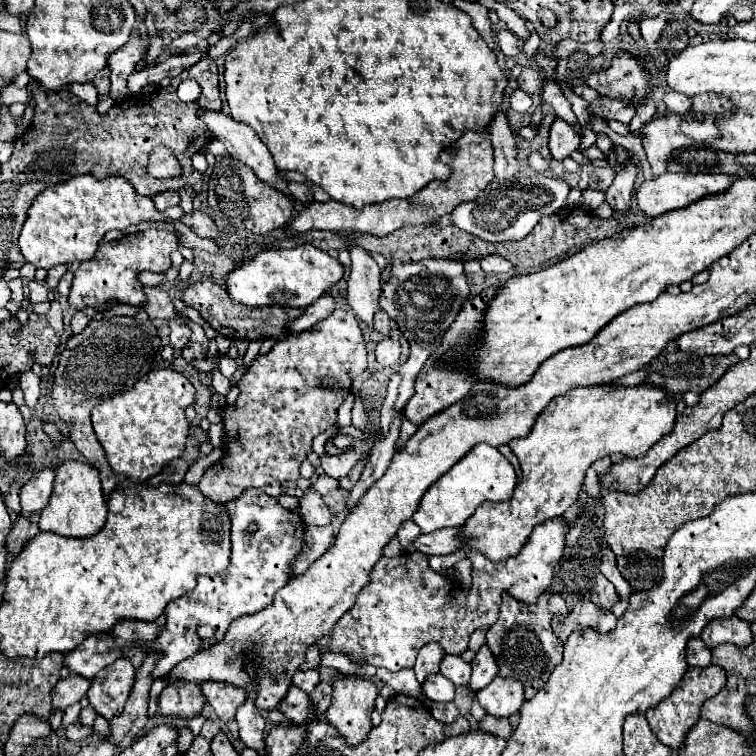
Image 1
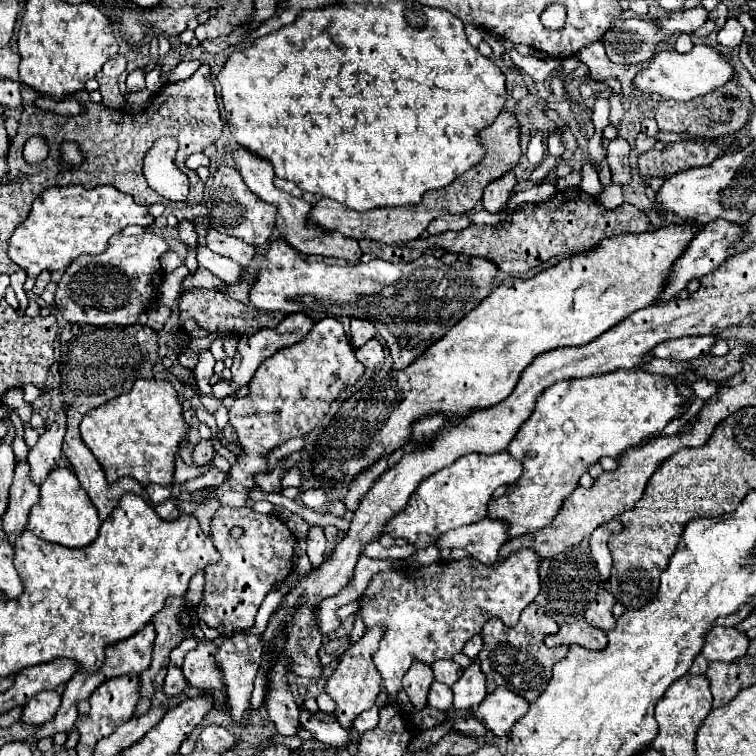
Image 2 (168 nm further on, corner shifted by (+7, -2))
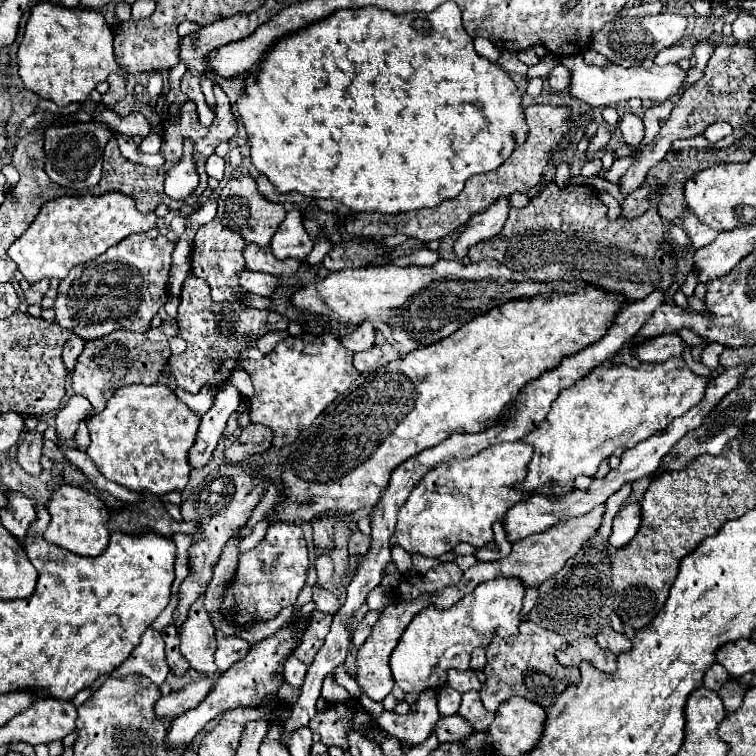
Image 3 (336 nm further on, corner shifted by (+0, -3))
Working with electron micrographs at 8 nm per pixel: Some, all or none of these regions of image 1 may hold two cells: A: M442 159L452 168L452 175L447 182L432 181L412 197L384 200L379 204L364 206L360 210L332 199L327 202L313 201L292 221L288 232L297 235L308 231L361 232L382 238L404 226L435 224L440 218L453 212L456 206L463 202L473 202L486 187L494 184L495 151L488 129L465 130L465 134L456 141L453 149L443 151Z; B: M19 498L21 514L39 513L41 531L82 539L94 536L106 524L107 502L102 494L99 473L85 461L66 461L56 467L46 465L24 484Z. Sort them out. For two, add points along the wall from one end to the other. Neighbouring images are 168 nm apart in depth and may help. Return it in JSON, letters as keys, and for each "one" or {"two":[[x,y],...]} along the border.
{"A":"one","B":{"two":[[55,467],[51,494],[47,503],[38,512]]}}

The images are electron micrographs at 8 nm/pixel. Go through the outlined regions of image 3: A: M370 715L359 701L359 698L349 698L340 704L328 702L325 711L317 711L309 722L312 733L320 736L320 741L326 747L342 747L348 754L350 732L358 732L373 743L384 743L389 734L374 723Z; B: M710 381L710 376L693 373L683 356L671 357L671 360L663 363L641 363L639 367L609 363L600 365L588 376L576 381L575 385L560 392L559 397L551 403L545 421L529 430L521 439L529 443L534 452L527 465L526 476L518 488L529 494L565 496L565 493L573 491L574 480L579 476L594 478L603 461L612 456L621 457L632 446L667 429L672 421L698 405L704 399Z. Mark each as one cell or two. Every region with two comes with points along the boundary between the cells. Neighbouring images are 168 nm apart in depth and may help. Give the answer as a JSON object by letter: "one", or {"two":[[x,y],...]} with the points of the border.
{"A":"one","B":"one"}

